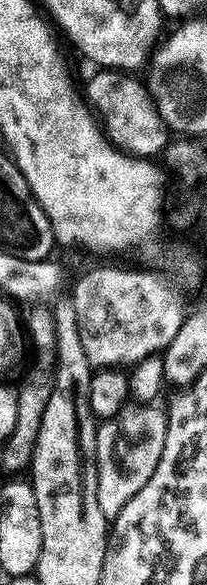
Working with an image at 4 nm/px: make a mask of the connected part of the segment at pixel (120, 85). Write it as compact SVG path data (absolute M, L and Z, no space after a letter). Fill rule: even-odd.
M97 69L94 72L83 91L109 142L134 157L157 157L153 155L168 145L171 132L161 120L161 114L149 96L148 86L142 80L140 83L136 74L120 69Z

